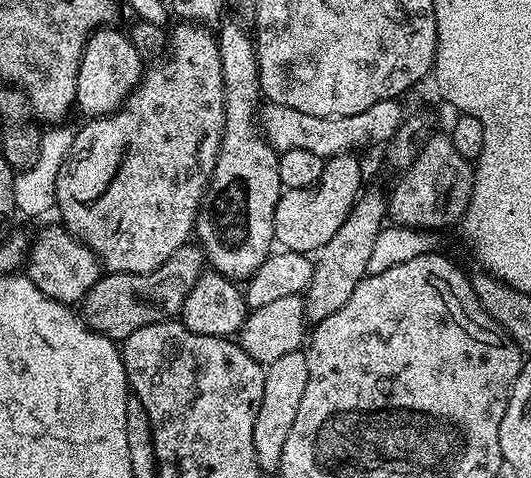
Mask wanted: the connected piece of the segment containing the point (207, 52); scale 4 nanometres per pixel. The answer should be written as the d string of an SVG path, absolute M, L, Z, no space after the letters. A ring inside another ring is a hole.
M180 23L176 30L171 31L170 40L166 45L166 56L161 65L152 65L143 70L141 79L136 84L136 88L124 104L115 113L109 113L107 117L98 117L89 120L88 125L84 125L80 130L75 130L72 138L72 145L69 147L67 157L61 164L56 179L56 202L55 208L59 211L59 220L63 228L67 229L73 237L77 237L83 245L95 251L101 266L108 273L149 273L174 251L178 251L182 246L189 244L196 227L196 212L200 210L200 201L204 197L204 191L208 188L208 179L211 177L216 160L220 154L220 144L224 134L224 92L222 91L222 59L218 51L218 43L215 36L207 28L195 23Z

